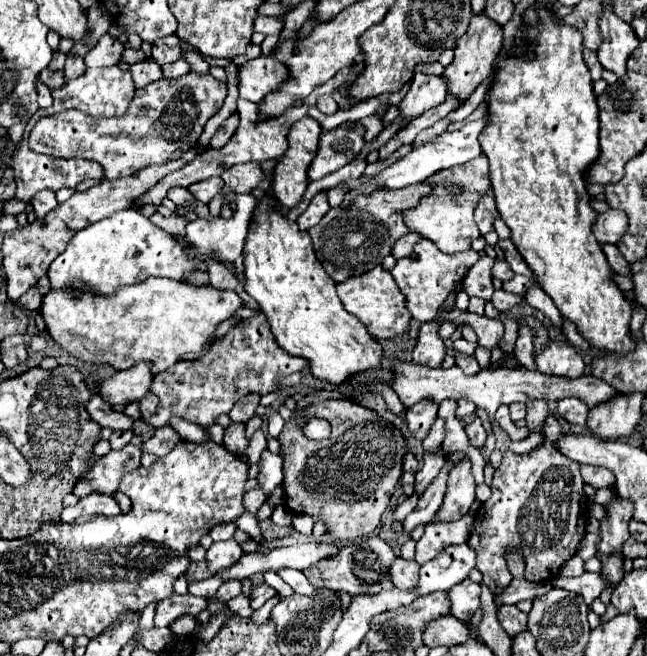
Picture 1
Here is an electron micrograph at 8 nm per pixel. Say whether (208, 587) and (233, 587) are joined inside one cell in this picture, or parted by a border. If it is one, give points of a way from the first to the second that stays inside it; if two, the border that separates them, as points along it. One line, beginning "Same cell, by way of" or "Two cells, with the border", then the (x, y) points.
Two cells, with the border (206, 599), (208, 597), (213, 597), (217, 593), (220, 586), (225, 581)

